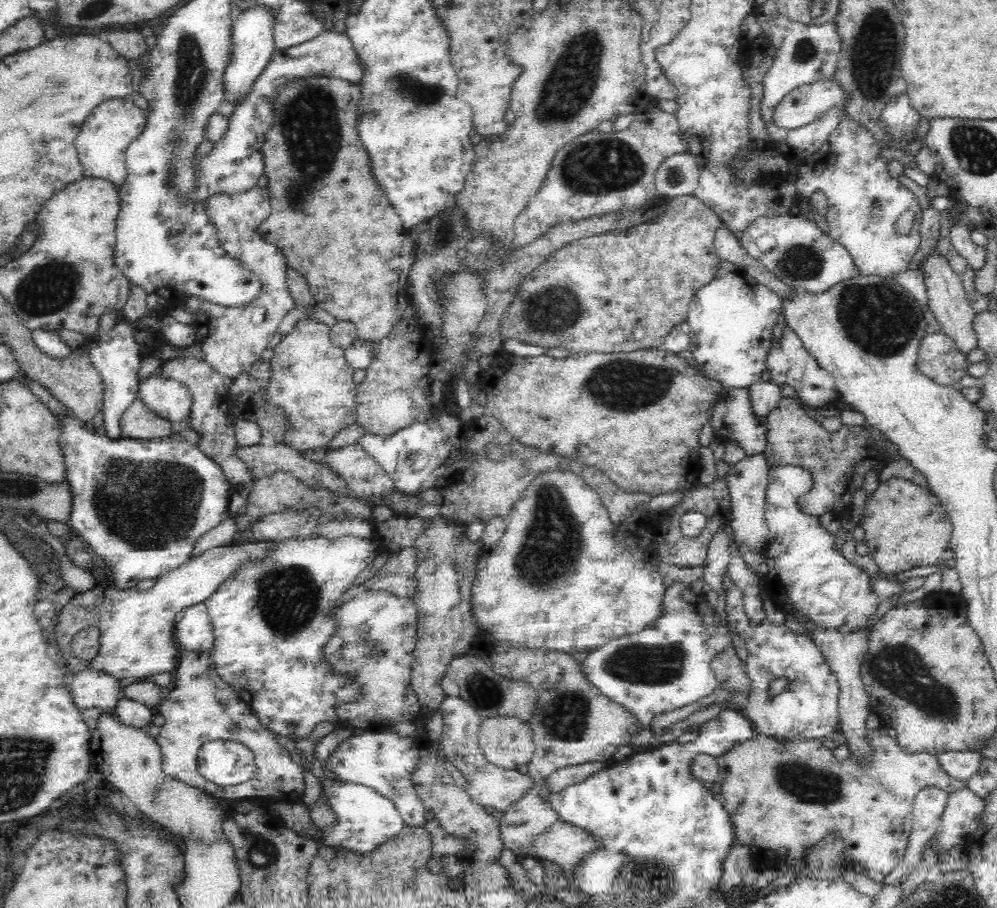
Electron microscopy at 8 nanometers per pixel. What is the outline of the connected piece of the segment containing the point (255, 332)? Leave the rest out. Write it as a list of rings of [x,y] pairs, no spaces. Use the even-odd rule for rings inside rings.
[[[256,185],[240,194],[227,195],[222,192],[212,195],[205,199],[205,210],[228,257],[255,273],[262,283],[259,296],[247,305],[223,307],[203,302],[200,310],[195,312],[197,321],[194,327],[198,332],[198,342],[206,354],[205,362],[216,372],[233,379],[262,356],[268,342],[278,333],[278,324],[296,304],[287,285],[289,266],[284,253],[276,245],[265,242],[258,232],[259,225],[272,213],[267,187]]]

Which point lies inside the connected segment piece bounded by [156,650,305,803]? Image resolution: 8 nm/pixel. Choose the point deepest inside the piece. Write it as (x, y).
(198, 707)

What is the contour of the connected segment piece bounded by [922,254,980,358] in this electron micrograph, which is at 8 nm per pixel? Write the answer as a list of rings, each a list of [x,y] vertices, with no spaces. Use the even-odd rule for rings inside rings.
[[[930,254],[923,262],[922,273],[927,288],[928,309],[934,315],[939,328],[936,333],[950,336],[956,344],[956,349],[964,355],[964,358],[967,358],[972,351],[980,348],[980,343],[978,343],[978,335],[973,328],[974,317],[977,313],[972,309],[967,299],[961,277],[952,271],[946,258],[939,256],[939,254]]]

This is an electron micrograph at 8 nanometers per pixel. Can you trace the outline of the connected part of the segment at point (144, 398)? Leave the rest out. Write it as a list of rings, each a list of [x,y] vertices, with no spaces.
[[[159,371],[148,377],[139,378],[137,398],[154,413],[178,424],[191,414],[193,396],[174,378],[164,378]]]

